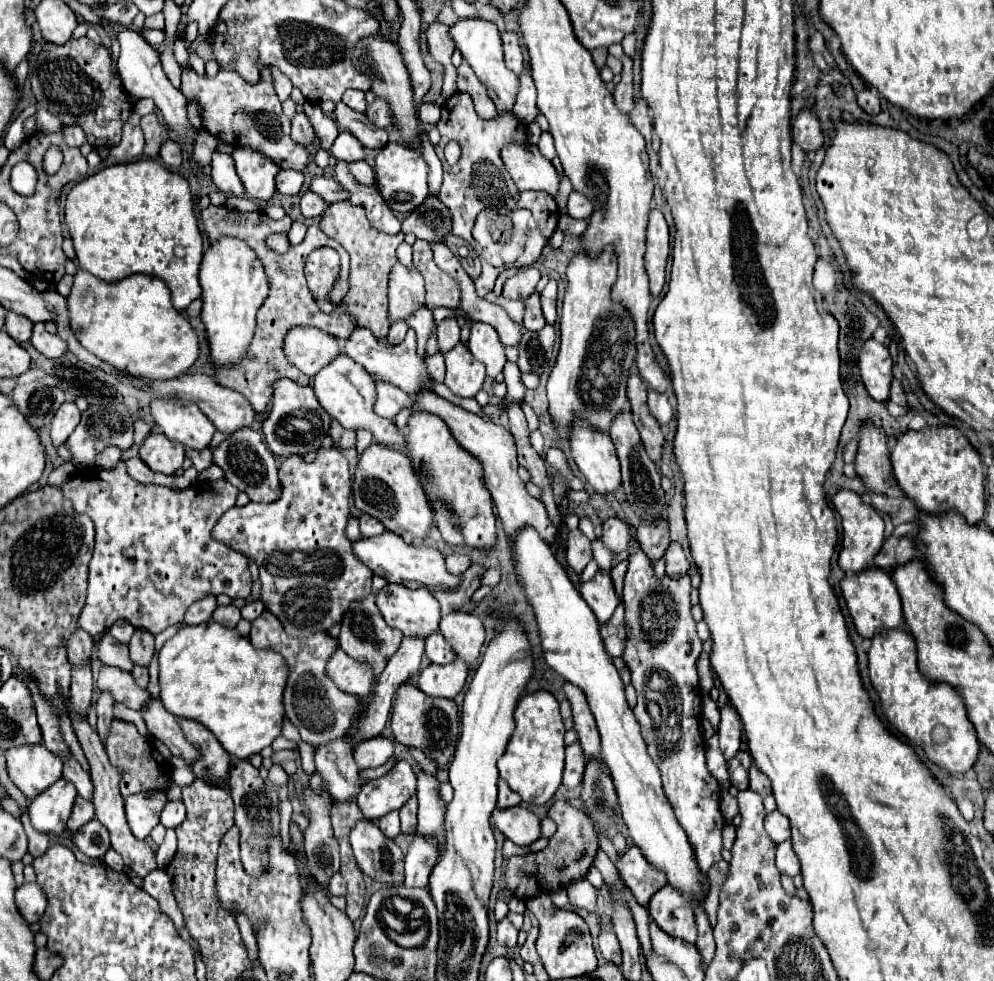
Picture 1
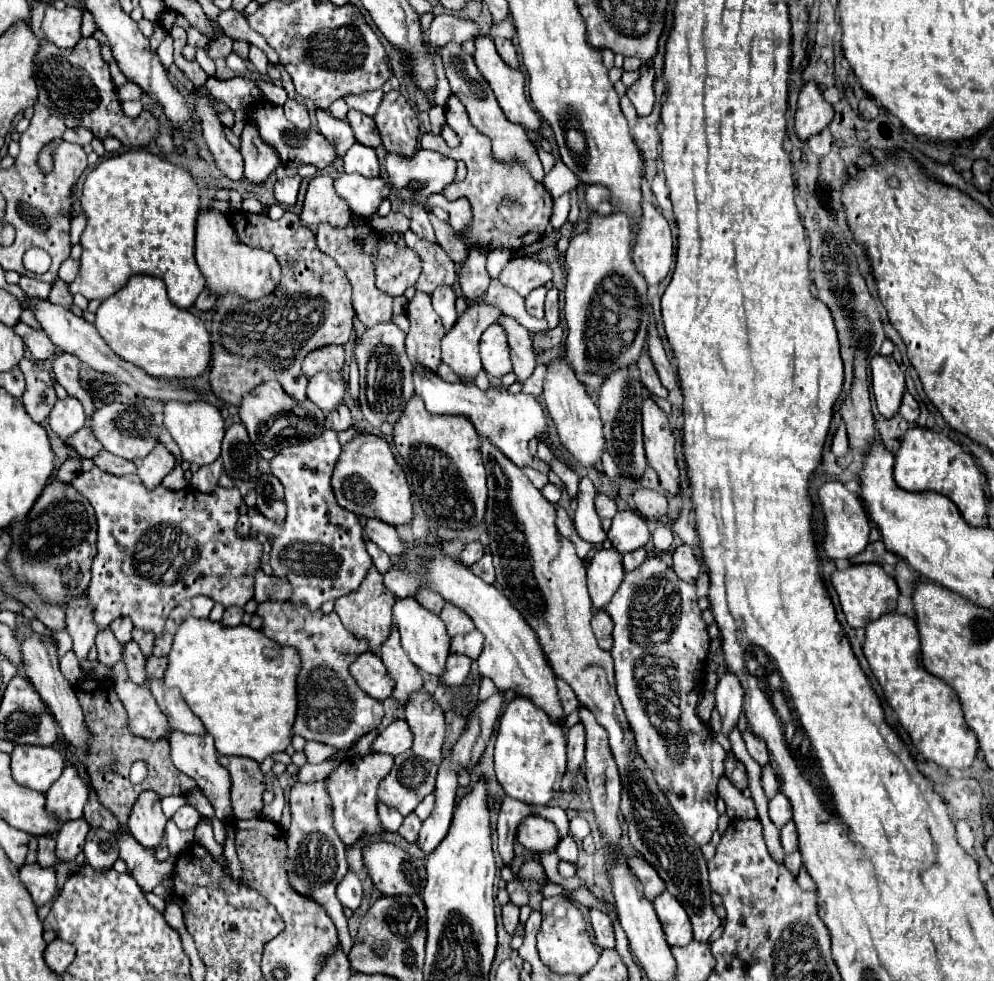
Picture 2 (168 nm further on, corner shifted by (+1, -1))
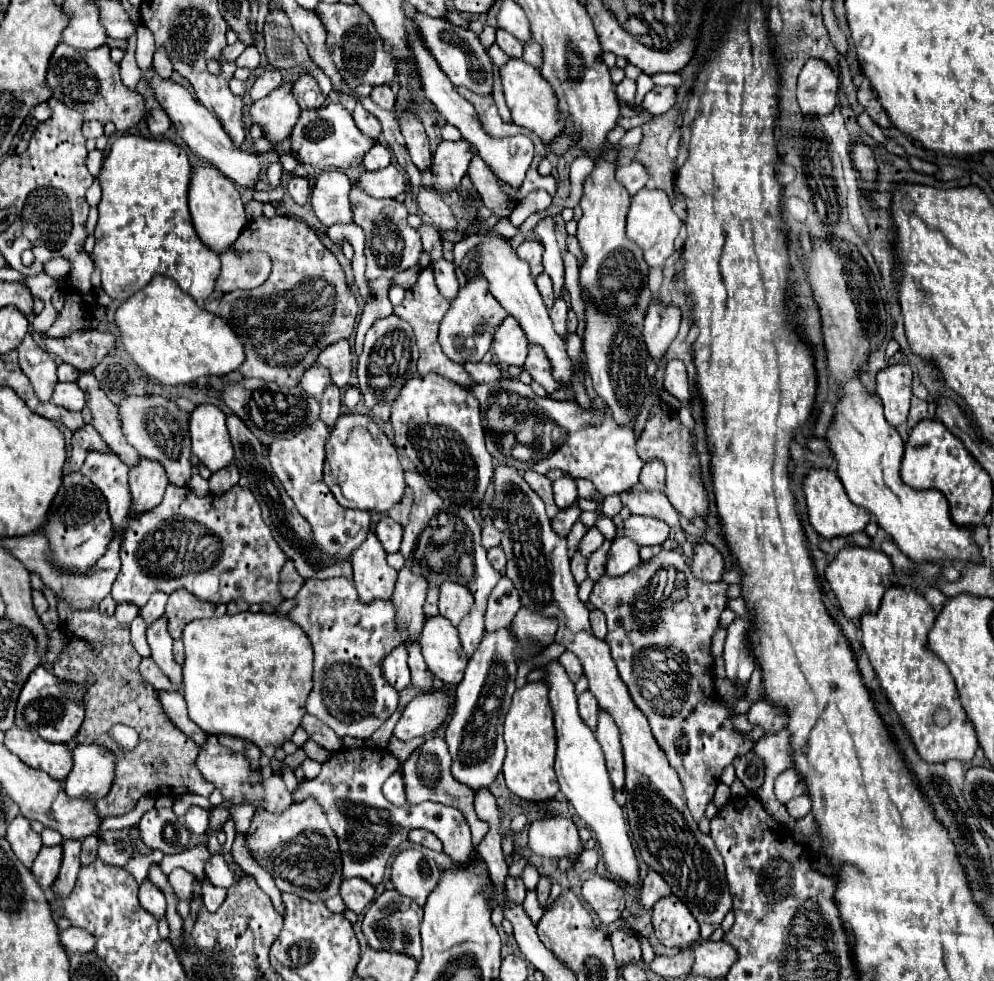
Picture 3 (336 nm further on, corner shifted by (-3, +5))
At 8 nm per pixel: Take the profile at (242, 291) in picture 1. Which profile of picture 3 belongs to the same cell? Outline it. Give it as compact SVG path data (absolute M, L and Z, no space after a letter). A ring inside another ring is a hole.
M204 166L204 168L198 168L192 172L188 204L190 204L194 228L202 240L202 244L216 254L224 254L224 250L228 250L236 242L236 238L240 236L240 232L246 226L244 204L240 200L240 194L238 194L234 182L228 180L224 174L220 174L220 170L216 170L214 166Z

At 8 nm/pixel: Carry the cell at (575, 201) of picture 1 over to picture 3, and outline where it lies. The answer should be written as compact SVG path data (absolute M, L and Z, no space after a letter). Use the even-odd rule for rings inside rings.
M632 162L630 166L620 166L616 168L616 180L628 190L630 196L634 196L646 184L646 168L640 166L640 162Z

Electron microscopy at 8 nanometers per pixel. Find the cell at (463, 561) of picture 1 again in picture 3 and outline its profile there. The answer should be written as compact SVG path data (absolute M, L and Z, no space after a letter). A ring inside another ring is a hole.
M486 522L486 526L482 528L482 546L488 550L498 544L500 544L500 532L490 522Z

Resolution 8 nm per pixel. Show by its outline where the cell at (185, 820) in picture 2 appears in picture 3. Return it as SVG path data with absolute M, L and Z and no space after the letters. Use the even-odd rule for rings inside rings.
M190 806L186 812L186 828L190 834L204 834L206 826L208 826L208 810L200 808L200 806Z

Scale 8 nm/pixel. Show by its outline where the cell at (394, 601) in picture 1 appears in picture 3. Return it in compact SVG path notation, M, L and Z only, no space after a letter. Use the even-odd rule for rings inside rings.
M442 616L424 618L424 626L418 638L422 656L430 668L430 672L446 684L458 684L464 676L466 662L458 630Z

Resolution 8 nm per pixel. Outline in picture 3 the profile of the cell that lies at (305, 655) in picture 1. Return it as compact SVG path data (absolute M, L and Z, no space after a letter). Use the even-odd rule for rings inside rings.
M308 578L294 598L294 608L288 612L288 620L302 626L314 648L314 688L308 696L306 712L328 722L340 738L352 736L368 740L392 716L398 706L398 692L392 690L392 686L388 686L388 682L384 682L380 674L380 658L384 658L384 654L402 644L398 640L400 634L396 634L396 628L392 626L392 600L360 604L352 580Z

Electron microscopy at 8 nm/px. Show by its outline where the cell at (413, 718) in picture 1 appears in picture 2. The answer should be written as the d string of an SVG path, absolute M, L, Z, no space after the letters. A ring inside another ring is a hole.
M392 624L392 632L390 632L388 640L380 646L378 654L384 662L384 666L388 668L388 674L396 680L394 698L404 706L408 696L422 688L422 676L420 676L418 668L412 664L412 660L408 660L406 652L402 650L400 634L396 632L394 624Z

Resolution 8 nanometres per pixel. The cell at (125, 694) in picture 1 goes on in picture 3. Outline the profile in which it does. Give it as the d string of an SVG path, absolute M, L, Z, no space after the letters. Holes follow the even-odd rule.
M160 690L160 692L156 692L156 694L158 694L156 698L158 698L164 714L168 716L168 720L170 720L178 730L184 730L184 734L186 734L188 738L192 738L198 746L204 744L206 734L200 730L200 726L196 726L196 724L190 720L190 716L188 716L188 706L186 706L186 702L184 702L184 696L182 696L180 692L164 692L164 690Z

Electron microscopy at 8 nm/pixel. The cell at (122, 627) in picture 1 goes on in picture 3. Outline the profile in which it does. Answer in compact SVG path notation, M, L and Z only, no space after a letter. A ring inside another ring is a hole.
M124 604L124 606L116 606L116 620L122 624L132 624L132 620L138 616L138 606L132 604Z

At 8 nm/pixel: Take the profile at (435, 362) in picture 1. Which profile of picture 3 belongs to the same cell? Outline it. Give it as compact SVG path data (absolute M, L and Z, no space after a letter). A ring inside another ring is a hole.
M478 362L478 364L464 364L464 368L474 382L496 382L496 380L500 380L500 368L494 364Z

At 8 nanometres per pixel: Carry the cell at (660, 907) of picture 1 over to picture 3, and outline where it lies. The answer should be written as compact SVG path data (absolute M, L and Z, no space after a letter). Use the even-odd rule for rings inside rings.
M674 894L660 898L652 908L652 924L656 938L664 946L684 948L700 938L698 922L692 918L686 904L682 904Z

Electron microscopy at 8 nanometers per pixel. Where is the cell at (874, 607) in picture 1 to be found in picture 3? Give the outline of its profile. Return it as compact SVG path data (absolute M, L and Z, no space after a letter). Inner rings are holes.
M850 546L850 548L844 548L844 552L840 552L840 556L836 556L830 562L830 566L826 570L826 578L832 586L832 590L836 592L836 598L844 610L844 616L854 620L864 614L876 614L884 592L888 588L892 588L892 584L894 584L892 572L894 572L894 564L882 550Z

